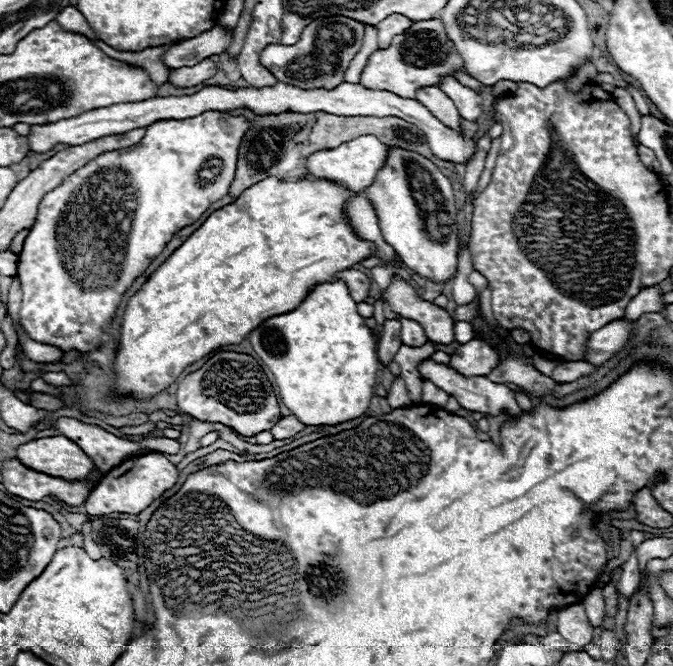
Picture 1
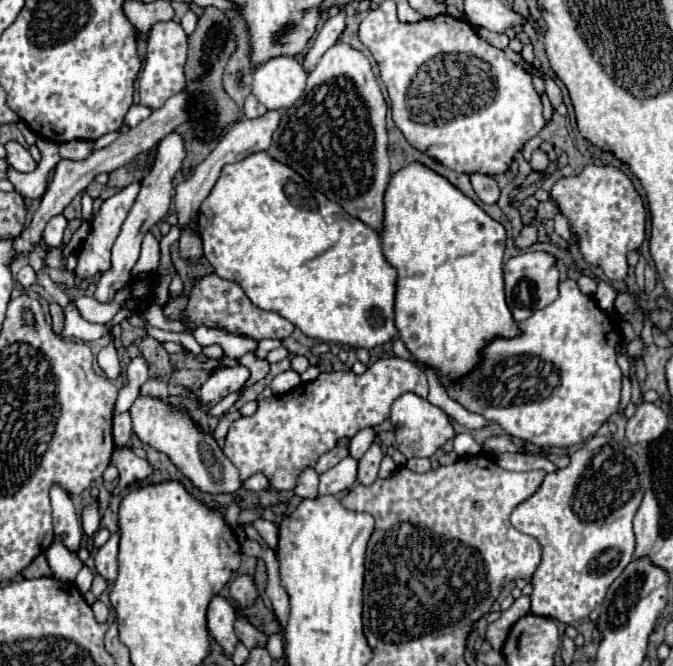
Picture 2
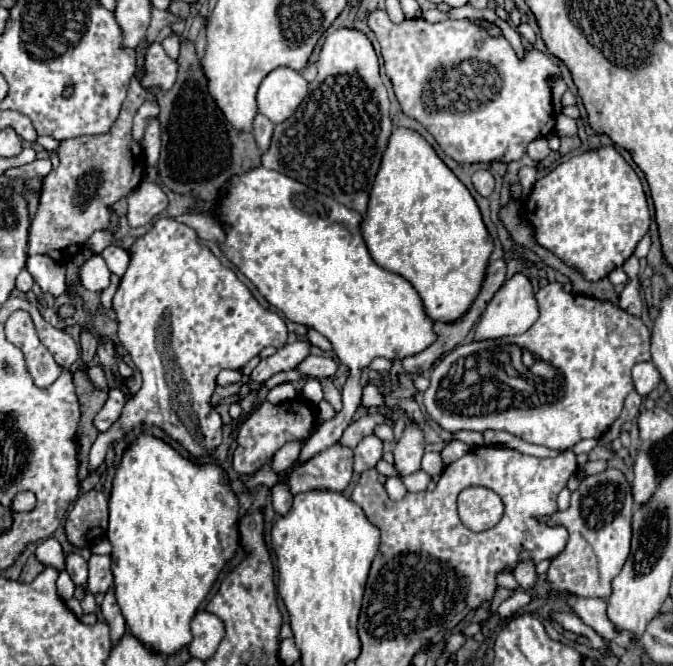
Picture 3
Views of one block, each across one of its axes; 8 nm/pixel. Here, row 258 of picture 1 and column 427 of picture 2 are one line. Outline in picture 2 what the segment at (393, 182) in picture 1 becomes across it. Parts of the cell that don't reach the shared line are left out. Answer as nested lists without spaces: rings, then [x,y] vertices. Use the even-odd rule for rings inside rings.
[[[406,392],[402,394],[390,408],[390,422],[394,426],[398,450],[406,458],[430,458],[438,448],[444,446],[446,440],[454,438],[454,428],[448,422],[448,416],[438,406],[432,406],[428,400]]]

